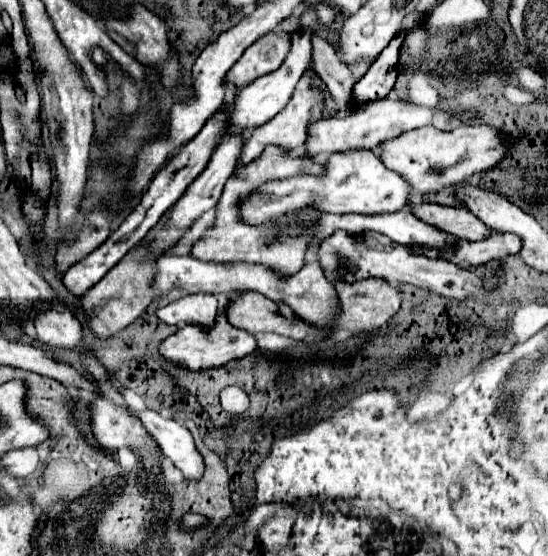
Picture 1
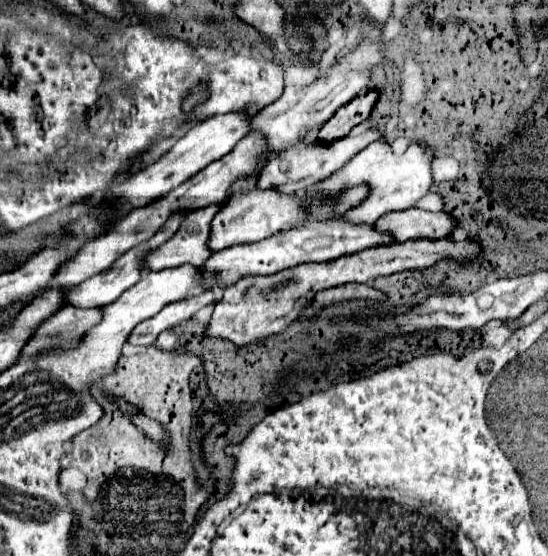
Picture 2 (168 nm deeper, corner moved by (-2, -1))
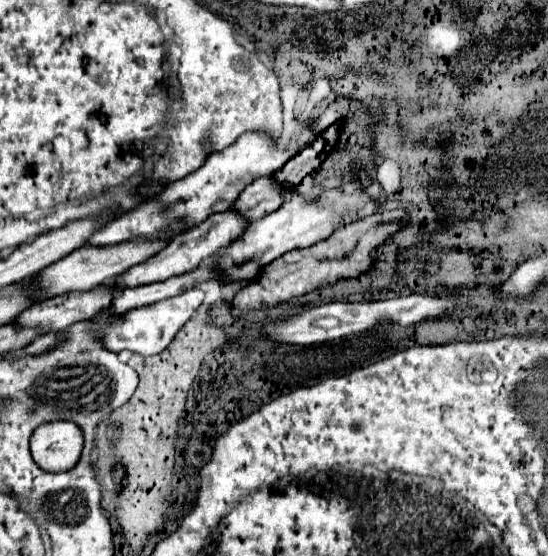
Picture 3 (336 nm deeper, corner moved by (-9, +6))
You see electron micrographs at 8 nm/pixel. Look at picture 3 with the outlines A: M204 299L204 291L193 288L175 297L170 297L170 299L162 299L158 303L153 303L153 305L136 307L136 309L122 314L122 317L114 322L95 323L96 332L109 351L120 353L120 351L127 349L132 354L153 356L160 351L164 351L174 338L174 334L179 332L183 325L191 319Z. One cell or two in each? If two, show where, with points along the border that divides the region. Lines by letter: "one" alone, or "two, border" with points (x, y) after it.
A: one

